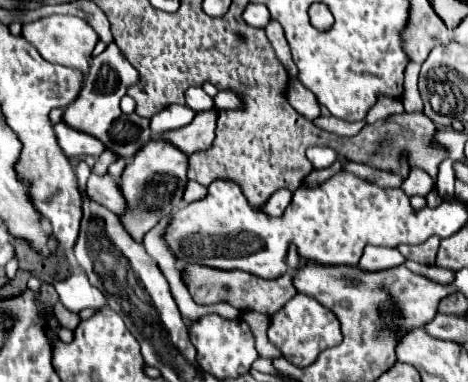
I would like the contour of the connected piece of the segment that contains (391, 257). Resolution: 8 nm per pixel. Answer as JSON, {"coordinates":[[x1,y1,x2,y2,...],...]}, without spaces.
{"coordinates":[[366,247,358,267,362,271,384,271,402,263,404,263,404,257,396,249,390,251,384,247]]}

